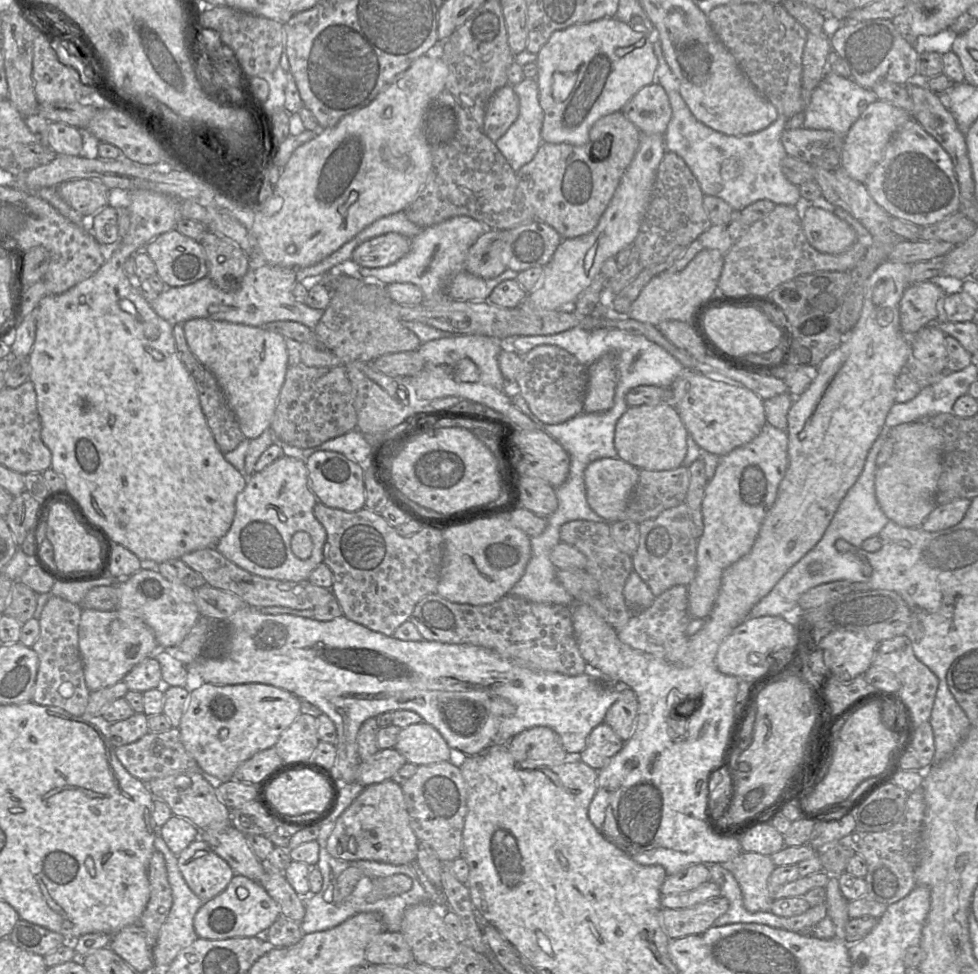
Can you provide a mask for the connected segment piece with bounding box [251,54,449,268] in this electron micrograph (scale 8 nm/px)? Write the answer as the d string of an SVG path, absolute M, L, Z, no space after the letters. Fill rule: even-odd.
M428 55L418 57L407 70L398 74L394 80L367 106L345 115L339 122L331 127L319 129L318 134L310 141L299 146L291 155L286 165L282 168L278 182L274 186L271 196L263 203L259 204L257 197L252 199L254 208L254 222L251 234L254 238L255 255L257 254L262 263L267 263L285 268L302 268L318 263L329 256L342 245L351 240L364 228L374 221L400 211L404 211L418 196L423 186L428 181L432 169L432 154L430 147L423 133L423 116L429 103L443 90L448 77L449 70L442 58L432 58ZM382 150L393 156L408 156L409 165L406 169L400 170L387 161L382 156Z

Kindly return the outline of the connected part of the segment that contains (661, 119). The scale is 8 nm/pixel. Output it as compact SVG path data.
M657 82L641 88L622 112L642 134L664 135L672 117L668 95Z

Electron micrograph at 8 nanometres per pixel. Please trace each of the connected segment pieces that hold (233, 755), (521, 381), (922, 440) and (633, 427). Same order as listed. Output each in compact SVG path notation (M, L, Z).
M192 682L192 686L189 688L189 699L184 709L184 713L181 718L180 725L178 727L181 735L181 741L186 751L196 760L201 771L215 782L222 782L228 779L234 779L234 773L237 768L254 756L256 753L272 748L276 745L280 735L297 719L301 714L301 700L290 693L287 690L278 688L272 685L262 683L247 683L247 684L235 684L235 685L216 685L206 682Z
M540 345L522 357L516 382L532 413L543 423L556 425L581 413L588 389L588 368L575 356L554 345Z
M909 422L887 428L887 437L893 439L893 450L887 462L876 471L875 492L878 504L889 520L897 525L909 528L921 527L924 520L937 507L944 438L936 428L923 422Z
M671 403L628 407L616 424L614 444L618 457L636 468L663 471L682 466L688 431Z

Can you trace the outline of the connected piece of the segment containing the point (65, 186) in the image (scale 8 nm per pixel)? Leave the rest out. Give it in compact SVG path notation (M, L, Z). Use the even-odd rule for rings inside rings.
M72 179L56 186L58 195L82 216L93 216L108 204L109 189L100 181Z

